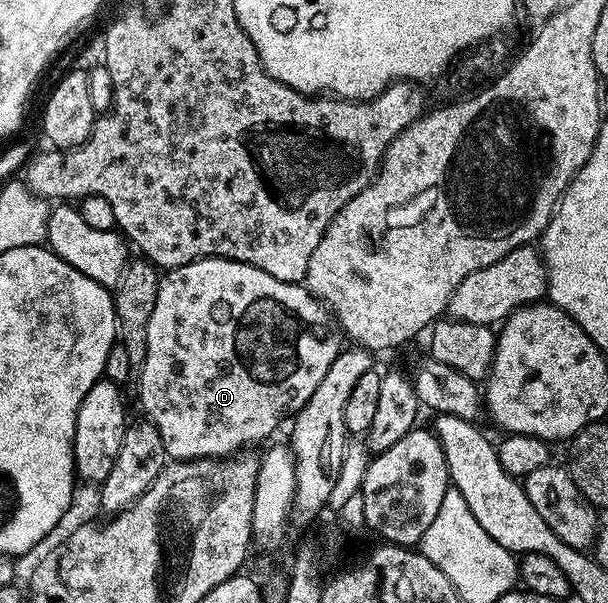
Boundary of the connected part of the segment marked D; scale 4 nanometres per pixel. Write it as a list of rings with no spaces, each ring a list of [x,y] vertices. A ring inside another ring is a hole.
[[[224,257],[197,259],[176,269],[168,269],[162,274],[157,291],[157,303],[153,303],[153,315],[149,315],[145,363],[137,369],[139,405],[147,412],[144,413],[146,420],[150,421],[153,427],[157,427],[157,435],[161,435],[161,443],[168,458],[176,461],[192,461],[198,457],[229,457],[232,453],[255,447],[258,441],[265,440],[283,420],[286,422],[303,409],[305,403],[309,403],[313,391],[317,391],[321,379],[325,379],[325,371],[329,371],[333,359],[337,359],[337,355],[341,352],[339,341],[341,342],[341,330],[330,309],[322,301],[318,301],[302,284],[273,279],[273,275],[265,275],[265,271],[233,259]]]

